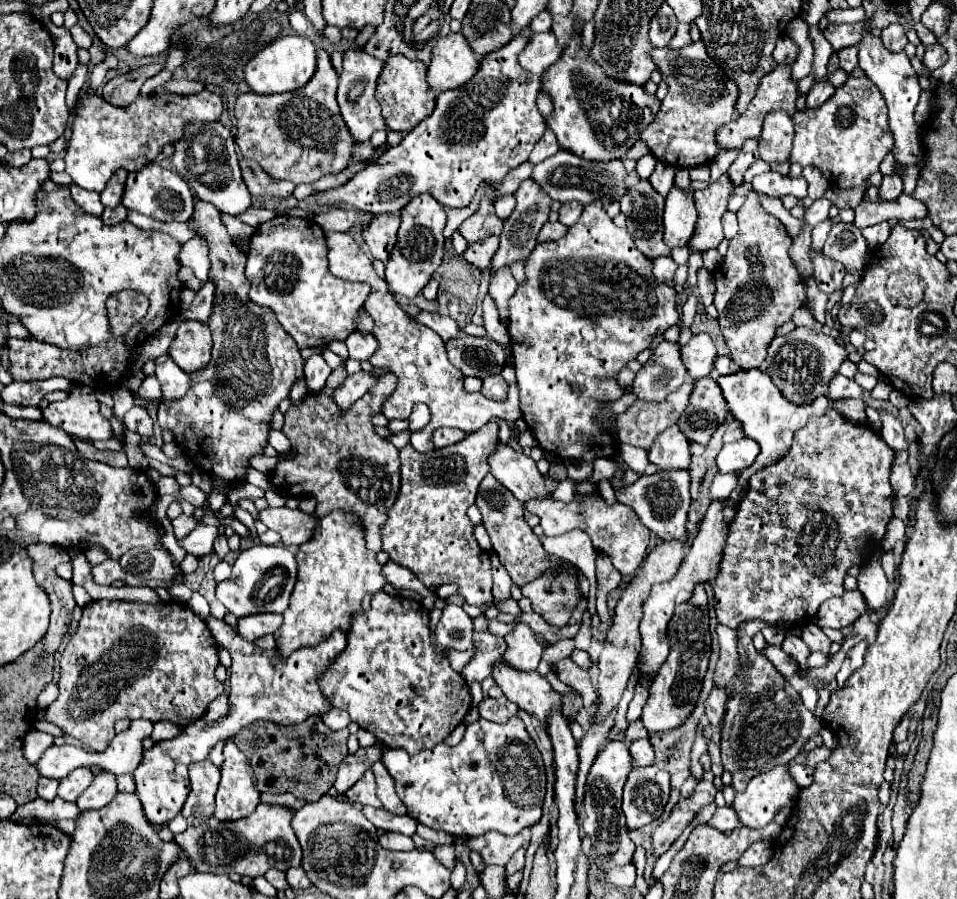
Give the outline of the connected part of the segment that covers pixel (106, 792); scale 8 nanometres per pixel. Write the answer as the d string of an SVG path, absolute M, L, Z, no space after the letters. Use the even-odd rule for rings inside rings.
M100 773L96 775L96 781L76 799L76 805L80 811L100 809L112 801L116 791L116 777L112 773Z

